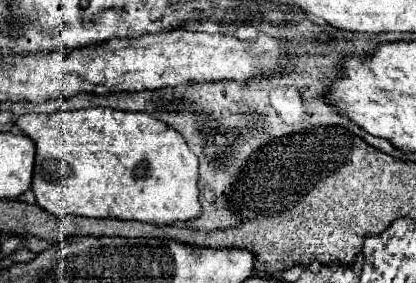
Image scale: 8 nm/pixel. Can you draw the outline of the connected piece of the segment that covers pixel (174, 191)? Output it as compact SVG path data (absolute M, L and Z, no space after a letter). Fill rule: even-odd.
M90 107L90 109L78 109L78 111L58 111L50 115L22 115L16 119L16 127L22 135L30 137L36 145L36 163L34 163L34 179L32 179L32 191L36 193L36 203L58 217L74 215L74 217L116 217L116 219L128 219L128 221L142 221L142 223L154 223L154 225L170 225L176 221L188 221L200 215L200 203L198 203L198 157L186 147L184 137L168 127L164 121L148 115L148 113L126 113L116 109L102 109L102 107Z

